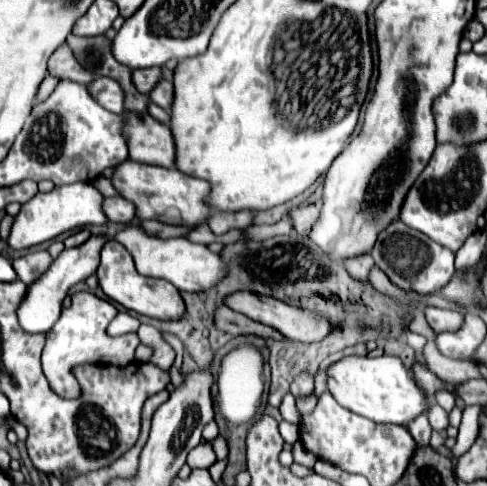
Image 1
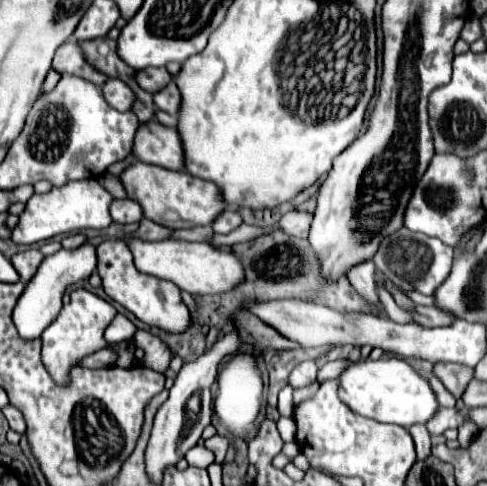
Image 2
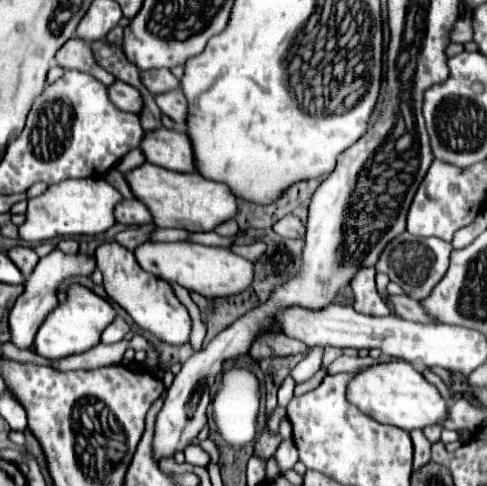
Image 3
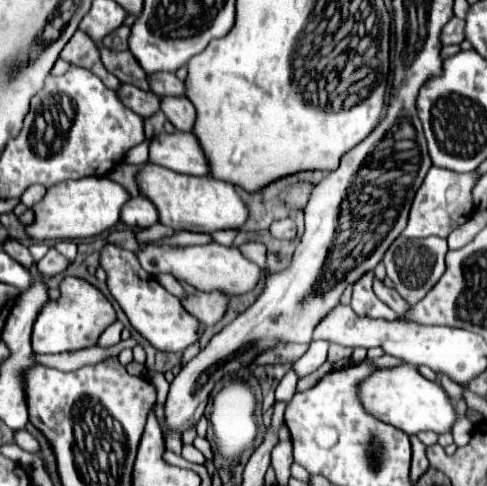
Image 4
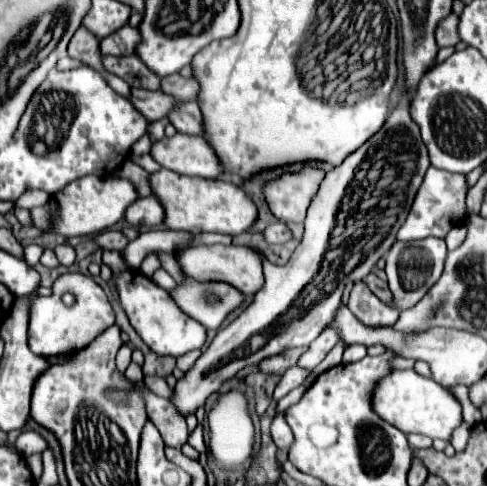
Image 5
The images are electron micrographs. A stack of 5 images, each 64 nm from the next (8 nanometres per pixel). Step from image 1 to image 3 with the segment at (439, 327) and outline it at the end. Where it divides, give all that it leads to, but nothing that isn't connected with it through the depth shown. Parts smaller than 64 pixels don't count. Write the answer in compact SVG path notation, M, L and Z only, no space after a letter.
M390 296L396 308L396 314L404 320L412 320L412 322L424 322L424 324L432 324L434 320L428 320L428 312L424 312L424 308L420 308L420 302L408 298L408 296Z

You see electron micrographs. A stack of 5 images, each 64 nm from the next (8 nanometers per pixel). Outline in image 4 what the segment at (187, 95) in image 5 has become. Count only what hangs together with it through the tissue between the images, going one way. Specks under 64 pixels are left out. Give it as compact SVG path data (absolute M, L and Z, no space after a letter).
M154 72L148 74L150 78L150 90L158 96L182 96L186 92L184 82L176 78L172 72Z

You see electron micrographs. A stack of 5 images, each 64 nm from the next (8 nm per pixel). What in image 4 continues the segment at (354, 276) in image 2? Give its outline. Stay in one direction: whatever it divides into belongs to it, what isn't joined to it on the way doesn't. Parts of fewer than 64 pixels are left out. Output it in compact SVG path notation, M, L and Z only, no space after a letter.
M366 272L356 284L354 284L354 294L352 294L352 310L360 316L368 316L368 318L386 318L386 320L394 320L396 312L392 312L392 308L388 308L380 298L376 298L376 294L372 292L372 280L374 280L374 272Z

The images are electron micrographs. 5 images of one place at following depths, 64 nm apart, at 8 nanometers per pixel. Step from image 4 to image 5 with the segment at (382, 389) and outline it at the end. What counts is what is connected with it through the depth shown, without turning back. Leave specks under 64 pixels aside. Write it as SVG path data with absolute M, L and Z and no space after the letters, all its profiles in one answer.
M392 370L372 392L372 410L404 434L424 434L430 438L450 440L454 428L462 422L462 406L448 388L424 378L414 370Z

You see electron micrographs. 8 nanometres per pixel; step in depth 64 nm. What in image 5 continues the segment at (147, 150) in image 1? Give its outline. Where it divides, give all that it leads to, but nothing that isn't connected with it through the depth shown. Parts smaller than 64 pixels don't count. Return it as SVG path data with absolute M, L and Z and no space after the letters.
M174 134L172 138L164 136L162 140L152 144L150 156L172 172L184 176L200 176L200 178L218 178L222 176L222 164L206 138Z

